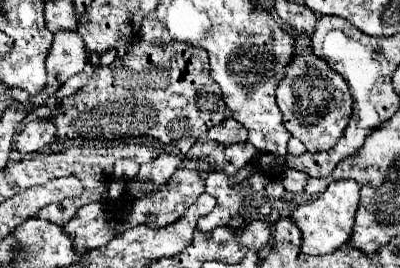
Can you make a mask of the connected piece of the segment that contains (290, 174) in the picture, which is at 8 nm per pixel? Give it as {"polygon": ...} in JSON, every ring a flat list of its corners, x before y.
{"polygon":[[294,169,284,171,282,183,284,183,286,191,292,191,292,193,300,195,304,191,304,187,306,187,306,181,308,181,308,175,302,173,302,171,294,171]]}

